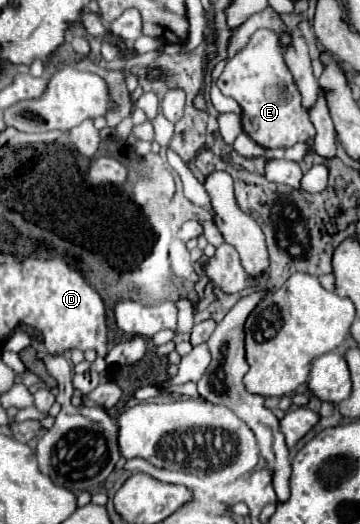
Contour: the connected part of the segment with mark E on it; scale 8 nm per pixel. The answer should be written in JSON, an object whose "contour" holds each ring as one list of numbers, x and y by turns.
{"contour":[[260,28,250,36,248,44,226,62,218,78,218,88,224,96,240,104,242,130,262,148,288,148,314,138,314,126,308,112,302,110,298,86,292,80,278,36,272,30]]}

